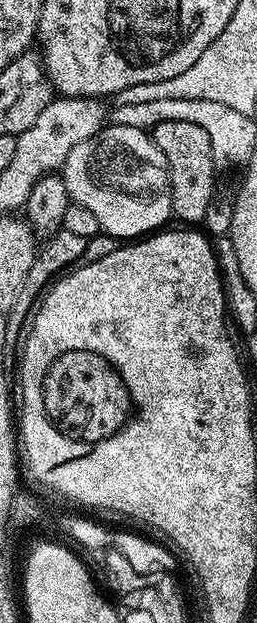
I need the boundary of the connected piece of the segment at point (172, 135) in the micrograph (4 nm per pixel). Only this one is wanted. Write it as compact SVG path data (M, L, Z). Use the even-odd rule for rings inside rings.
M160 122L152 130L156 147L164 155L166 169L170 173L171 214L182 223L202 223L208 215L208 207L216 200L214 193L214 170L212 142L203 127L195 123Z

